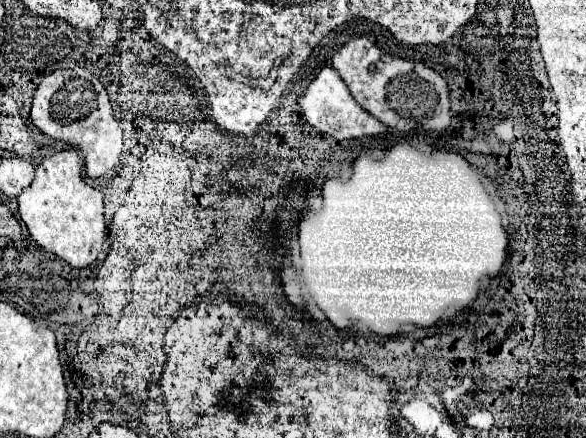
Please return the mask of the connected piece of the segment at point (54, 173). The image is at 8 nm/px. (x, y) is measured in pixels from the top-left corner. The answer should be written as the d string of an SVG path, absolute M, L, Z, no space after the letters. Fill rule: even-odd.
M75 149L59 151L43 159L43 163L35 169L33 183L17 197L17 201L19 215L31 237L47 253L55 253L71 267L79 269L91 265L97 259L107 233L103 217L103 195L81 179L79 153Z

